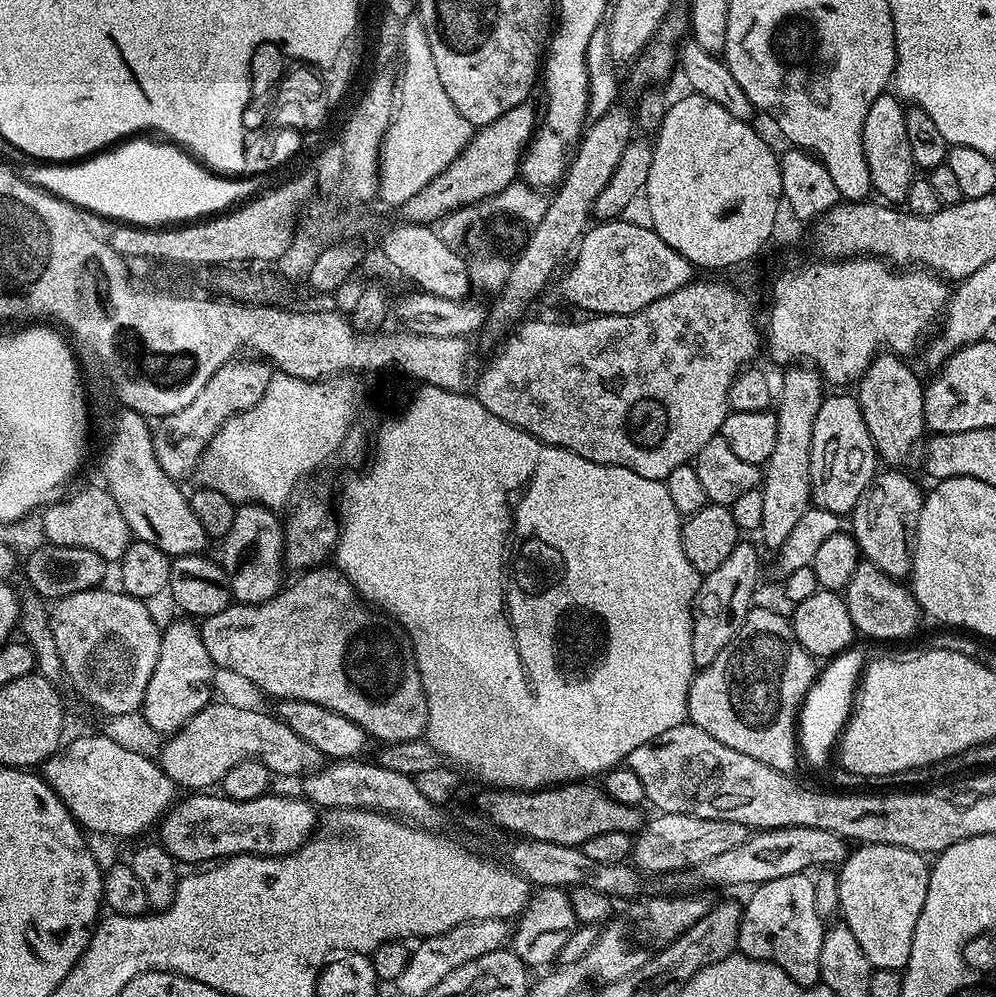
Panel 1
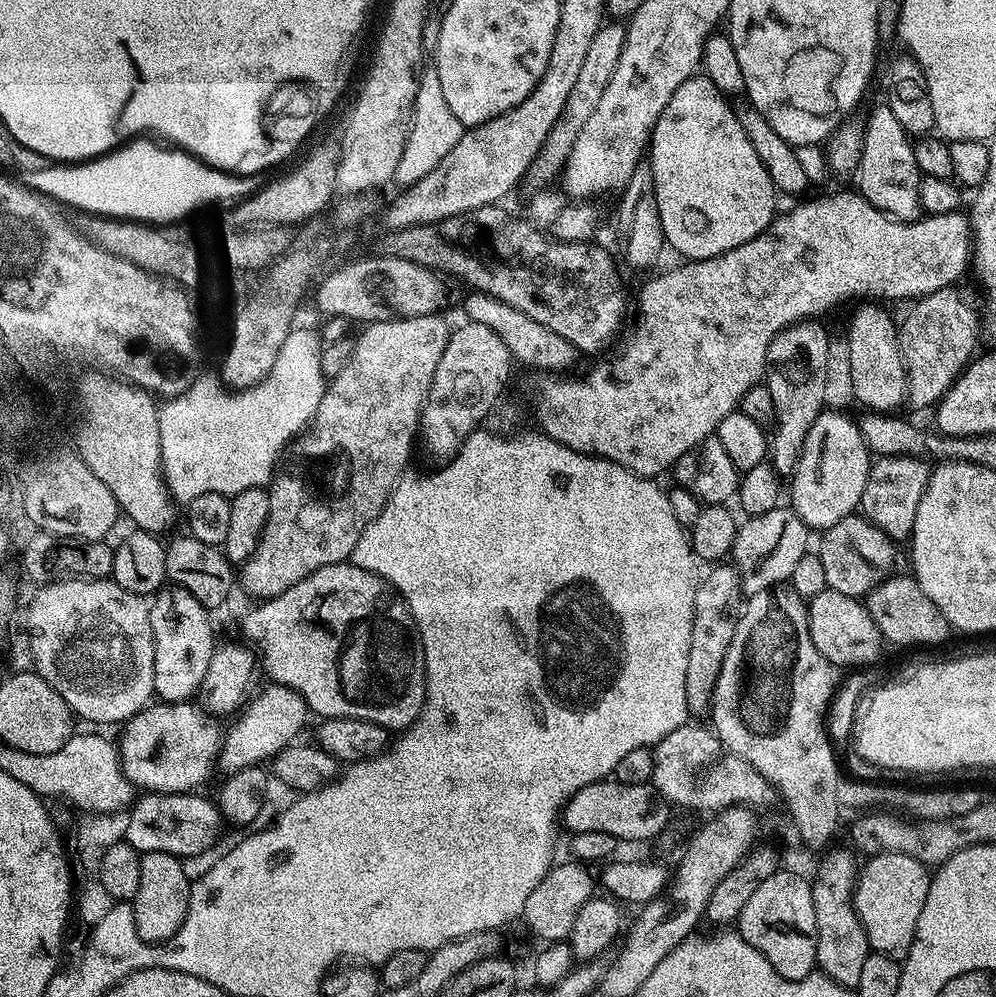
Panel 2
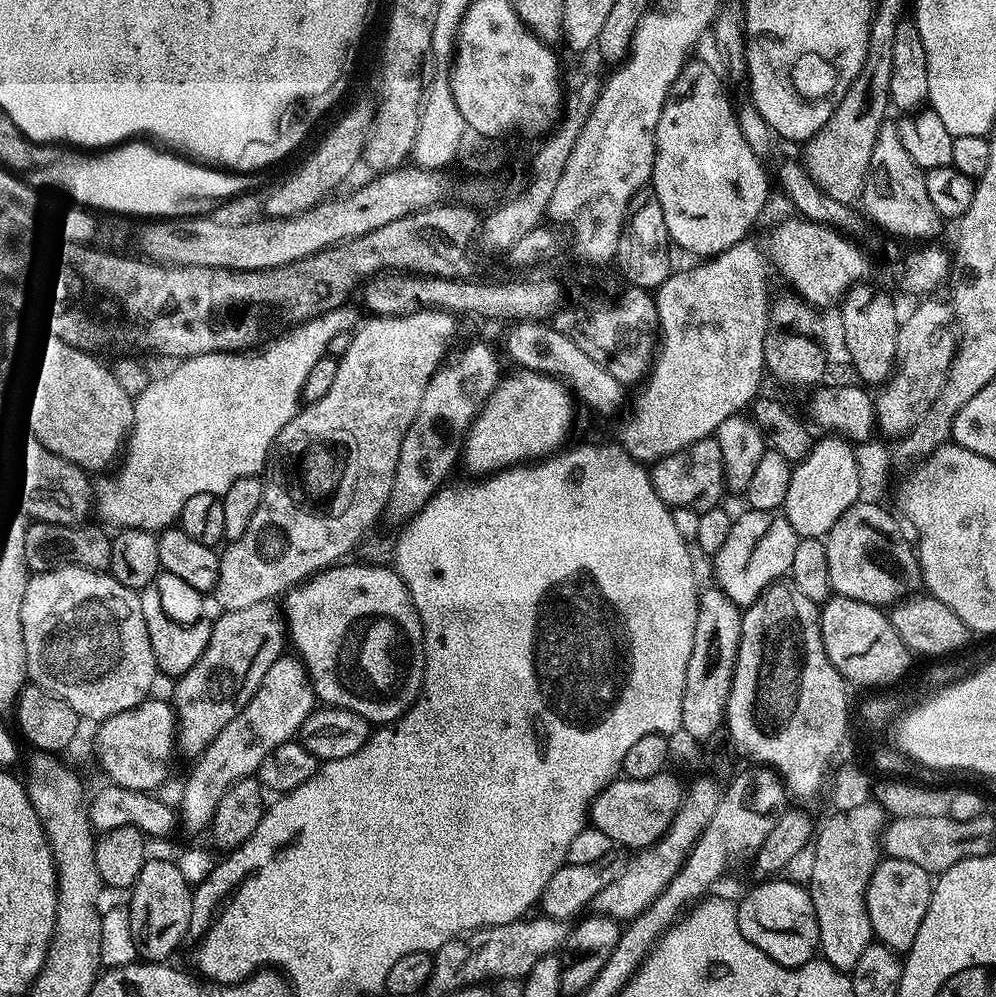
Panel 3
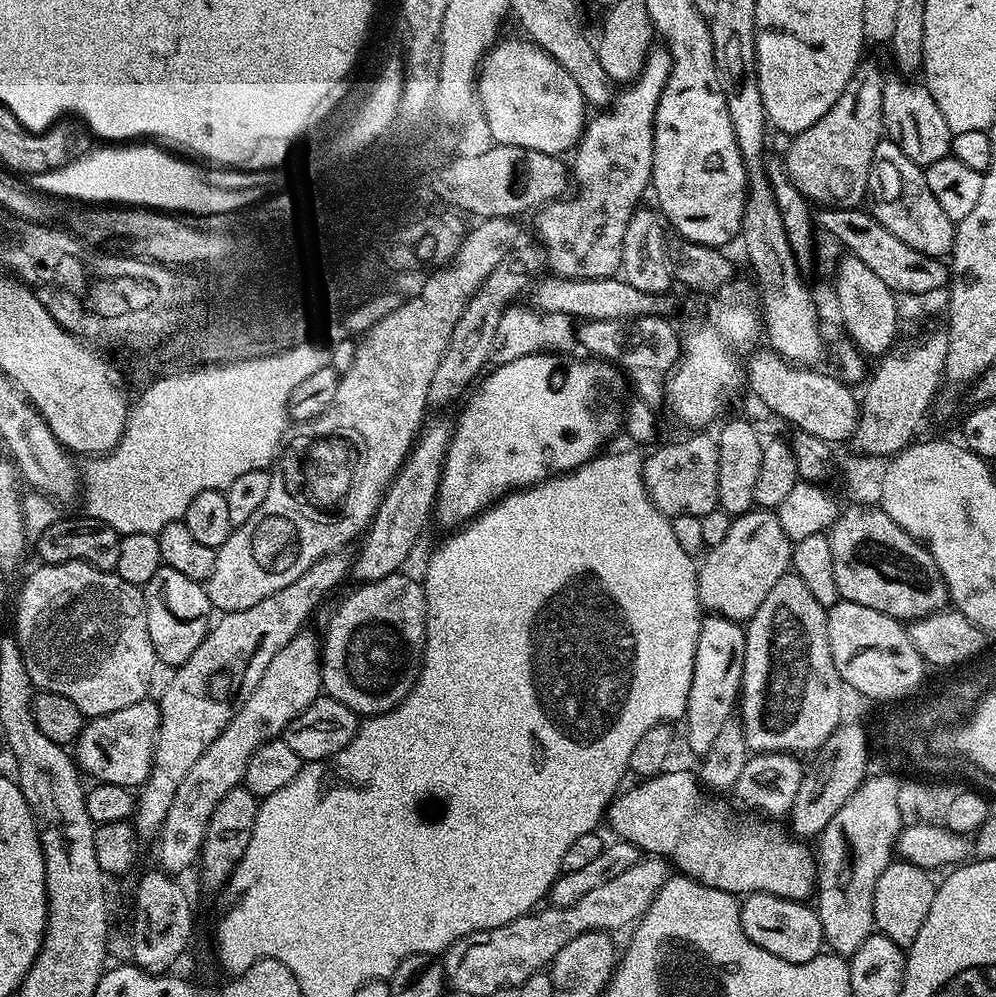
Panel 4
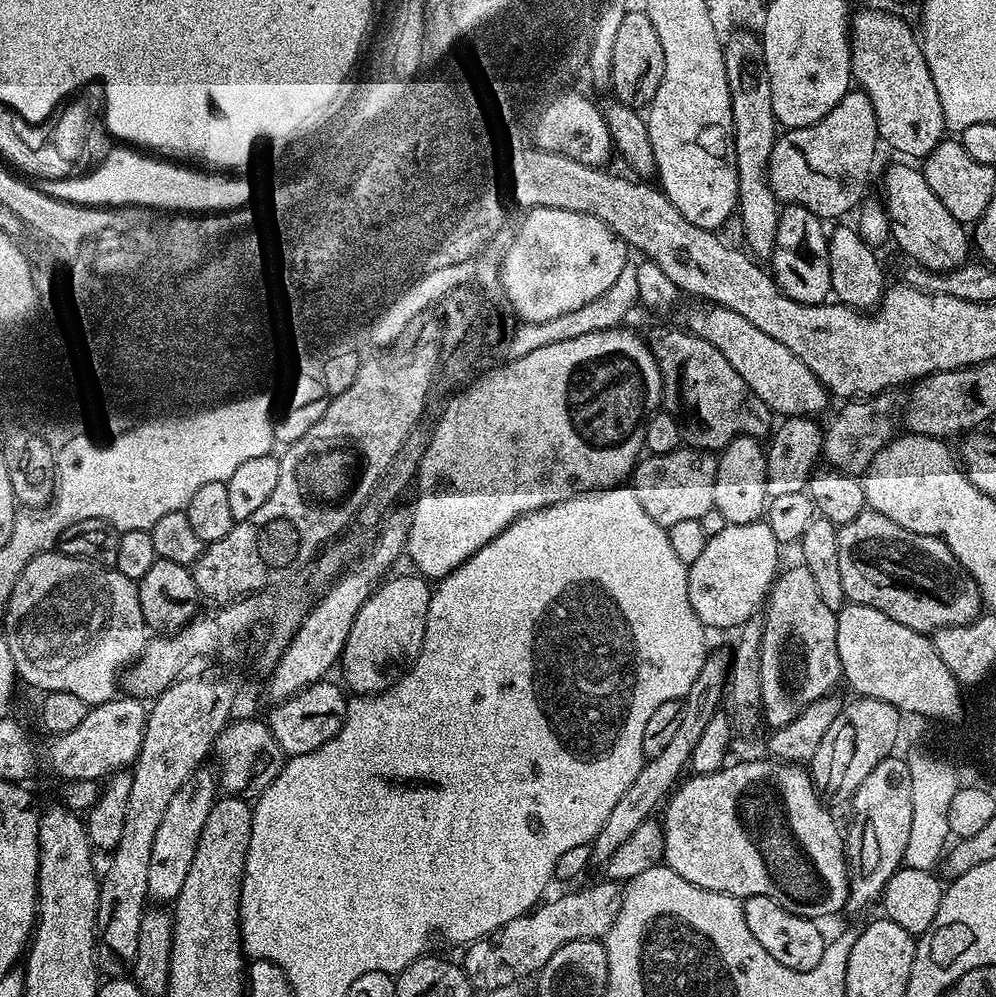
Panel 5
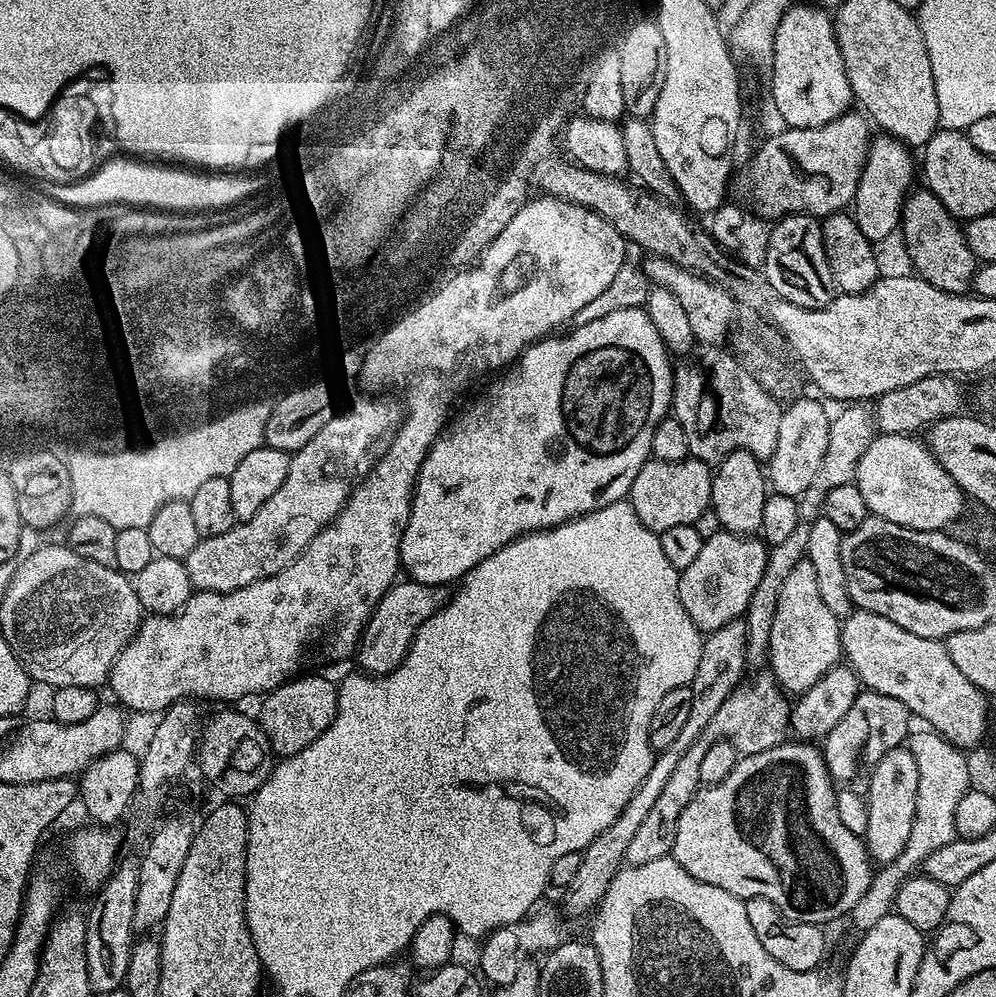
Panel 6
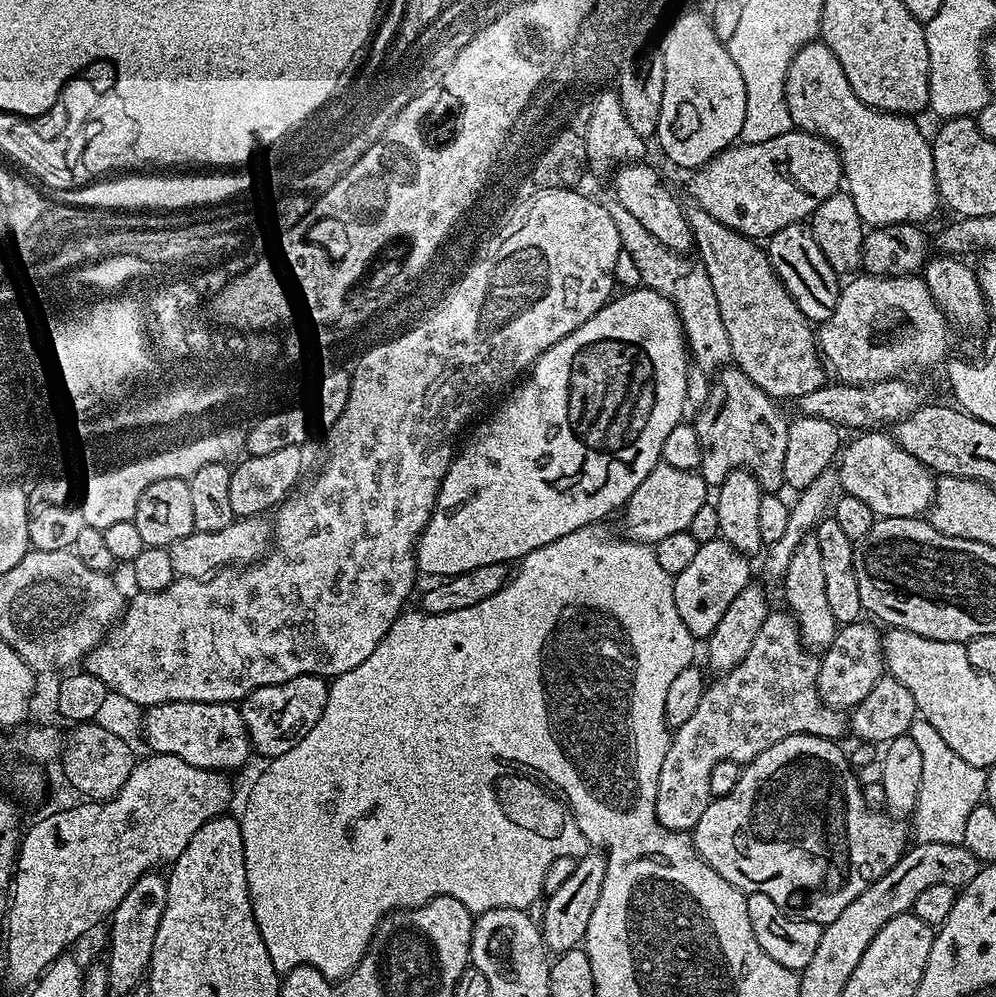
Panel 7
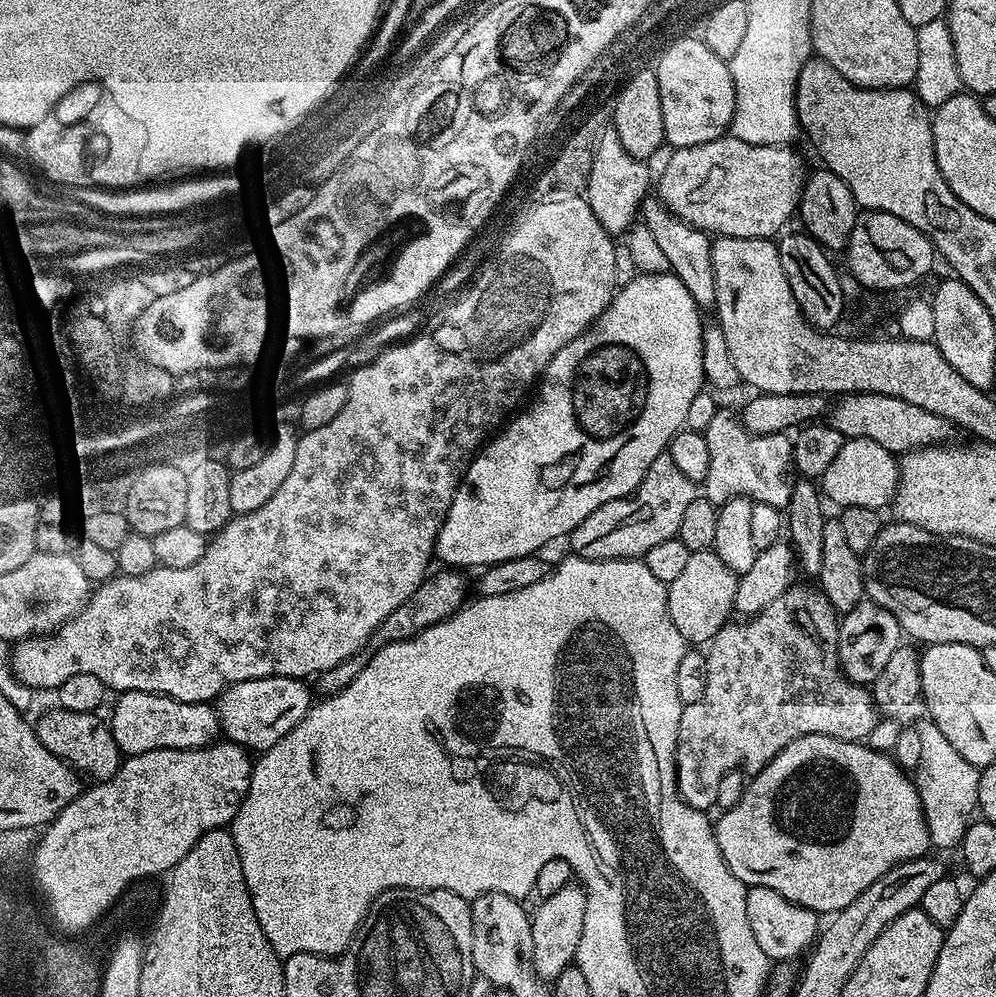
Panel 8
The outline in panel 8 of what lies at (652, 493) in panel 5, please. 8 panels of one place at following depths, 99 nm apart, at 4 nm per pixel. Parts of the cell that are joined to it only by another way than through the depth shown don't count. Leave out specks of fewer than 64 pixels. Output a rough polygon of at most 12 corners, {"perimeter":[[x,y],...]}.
{"perimeter":[[654,458],[636,491],[582,518],[587,560],[642,558],[676,536],[697,481]]}

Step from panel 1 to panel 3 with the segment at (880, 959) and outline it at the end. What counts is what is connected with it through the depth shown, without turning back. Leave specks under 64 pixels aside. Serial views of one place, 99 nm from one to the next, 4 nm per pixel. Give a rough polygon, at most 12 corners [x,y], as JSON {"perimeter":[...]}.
{"perimeter":[[881,859],[864,895],[873,937],[908,953],[933,883]]}

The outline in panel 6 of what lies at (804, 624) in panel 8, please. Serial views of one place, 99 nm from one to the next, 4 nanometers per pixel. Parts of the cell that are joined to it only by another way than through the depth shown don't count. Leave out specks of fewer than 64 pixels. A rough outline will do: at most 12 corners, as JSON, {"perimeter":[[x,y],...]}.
{"perimeter":[[771,671],[741,682],[682,754],[624,855],[671,853],[713,742],[753,756],[789,739],[790,700]]}

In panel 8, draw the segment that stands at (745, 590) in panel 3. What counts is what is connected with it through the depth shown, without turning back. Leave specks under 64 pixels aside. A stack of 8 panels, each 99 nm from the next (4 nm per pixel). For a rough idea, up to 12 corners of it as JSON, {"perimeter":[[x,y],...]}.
{"perimeter":[[694,552],[668,585],[678,634],[704,646],[733,615],[737,577]]}

